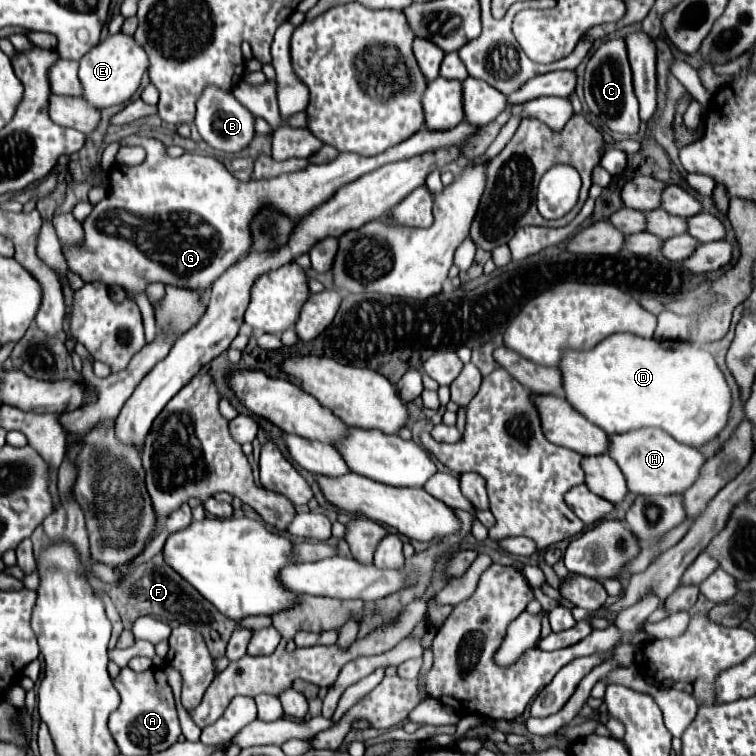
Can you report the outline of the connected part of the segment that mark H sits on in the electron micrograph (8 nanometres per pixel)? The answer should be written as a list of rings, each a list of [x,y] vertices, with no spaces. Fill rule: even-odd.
[[[633,430],[627,434],[611,436],[609,454],[627,478],[627,488],[641,496],[671,496],[689,490],[701,474],[707,458],[693,446],[681,444],[663,430]]]

